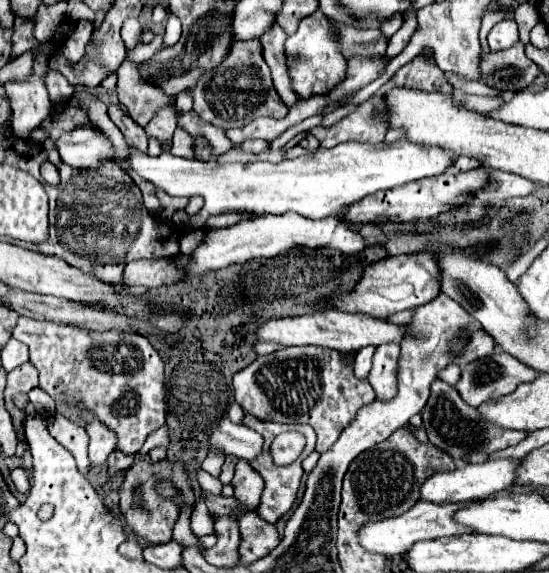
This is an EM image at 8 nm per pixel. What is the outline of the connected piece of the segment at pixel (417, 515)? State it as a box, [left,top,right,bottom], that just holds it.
[358,501,472,557]

